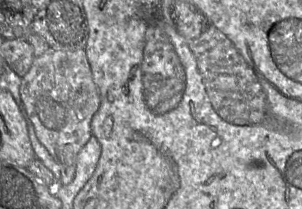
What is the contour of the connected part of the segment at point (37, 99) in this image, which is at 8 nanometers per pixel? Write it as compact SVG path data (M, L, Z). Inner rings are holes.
M49 48L43 55L35 57L31 68L22 77L20 95L38 140L60 167L59 182L62 185L71 183L75 176L77 155L92 136L91 121L100 106L100 95L85 50L63 51Z

